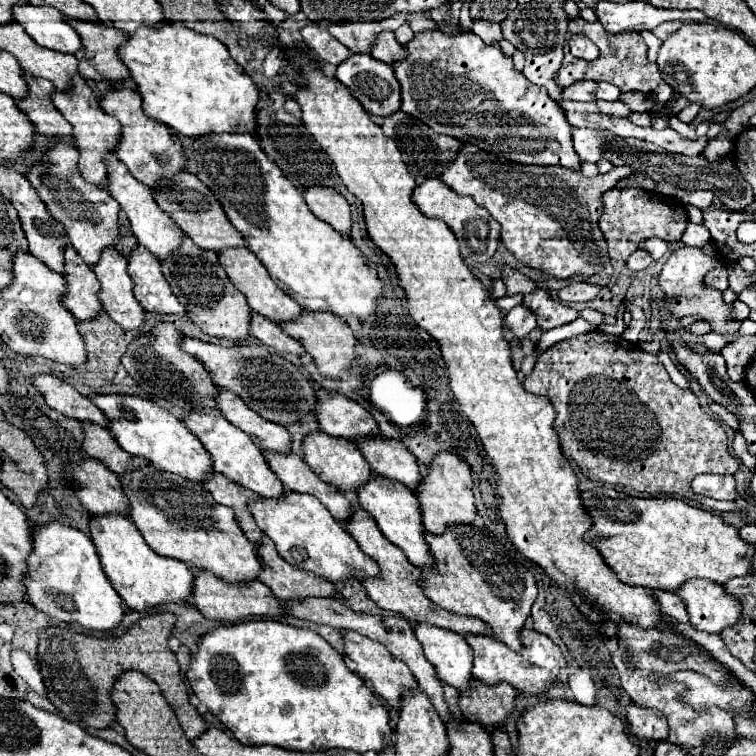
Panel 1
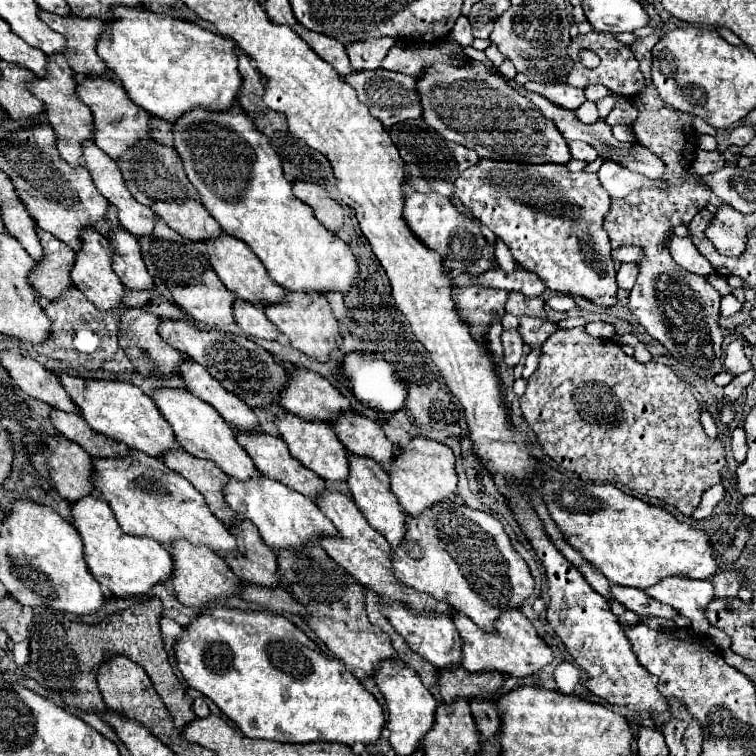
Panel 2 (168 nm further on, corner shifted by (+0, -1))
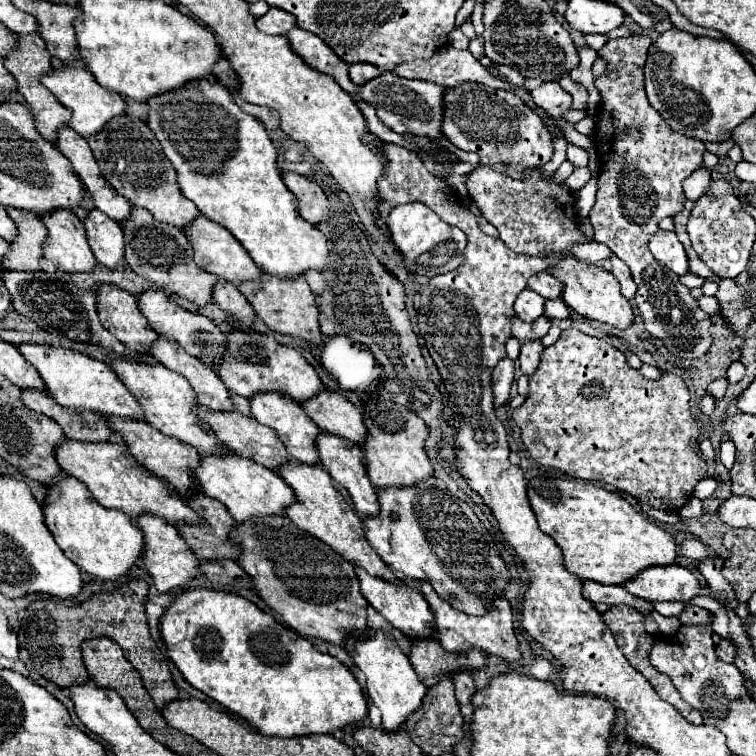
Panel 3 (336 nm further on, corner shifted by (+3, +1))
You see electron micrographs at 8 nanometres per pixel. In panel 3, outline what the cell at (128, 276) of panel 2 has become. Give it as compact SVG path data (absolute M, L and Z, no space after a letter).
M91 209L83 221L87 231L87 243L95 259L109 267L121 269L123 267L123 231L117 221L103 215L99 209Z

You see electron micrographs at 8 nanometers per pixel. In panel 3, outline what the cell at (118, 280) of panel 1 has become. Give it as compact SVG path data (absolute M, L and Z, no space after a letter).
M55 209L41 215L47 227L43 257L53 261L65 273L89 273L95 267L95 255L87 243L86 231L71 209Z

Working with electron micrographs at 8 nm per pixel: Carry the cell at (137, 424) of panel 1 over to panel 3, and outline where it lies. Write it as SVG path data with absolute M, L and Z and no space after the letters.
M19 343L15 347L39 371L49 395L59 405L69 407L69 409L87 409L99 415L117 415L117 417L143 421L141 405L135 401L133 395L129 395L127 387L117 379L111 367L105 365L103 361L91 359L73 349L49 347L49 345L39 345L39 343Z

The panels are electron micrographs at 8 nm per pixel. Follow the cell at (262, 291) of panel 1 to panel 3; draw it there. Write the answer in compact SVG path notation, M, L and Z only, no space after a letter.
M205 215L195 217L191 225L183 227L183 233L185 233L187 241L193 245L195 263L203 271L213 273L233 285L261 277L259 267L255 267L255 263L251 263L251 257L247 255L247 251L243 251L243 247L239 247L239 243L235 243L235 239L231 239L231 235L227 235L227 231L223 231L223 227L219 227L217 223L211 223L211 219L207 219Z

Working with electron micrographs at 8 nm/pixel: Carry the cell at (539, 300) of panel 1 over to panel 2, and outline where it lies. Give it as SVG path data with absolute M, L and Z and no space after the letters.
M518 317L518 321L520 321L522 339L530 347L540 347L558 329L558 323L550 319L542 321L540 317Z

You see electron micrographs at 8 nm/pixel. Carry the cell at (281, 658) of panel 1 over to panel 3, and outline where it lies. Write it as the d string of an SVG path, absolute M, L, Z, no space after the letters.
M207 587L185 589L161 615L159 629L169 657L183 677L195 689L245 719L263 735L301 737L313 733L333 733L345 725L361 723L367 715L367 701L361 685L343 663L329 653L321 653L307 637L283 627L271 615L237 593Z

